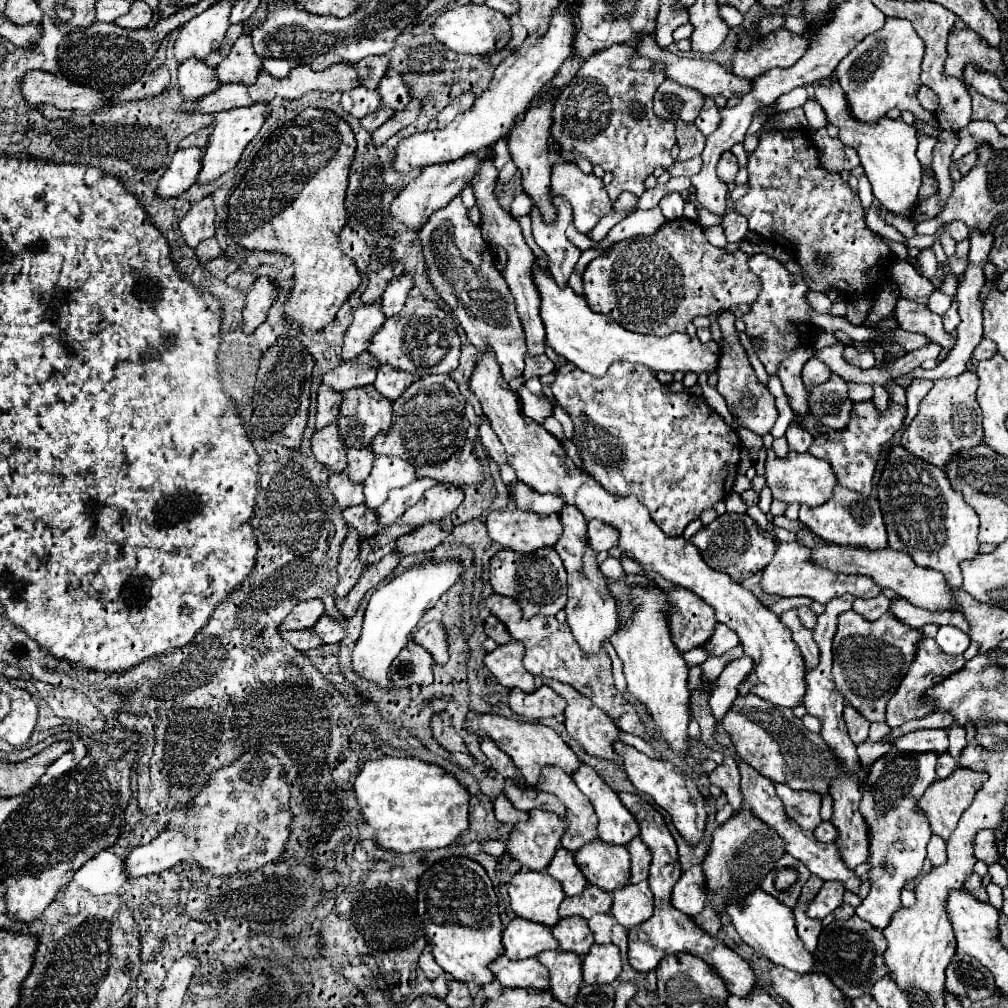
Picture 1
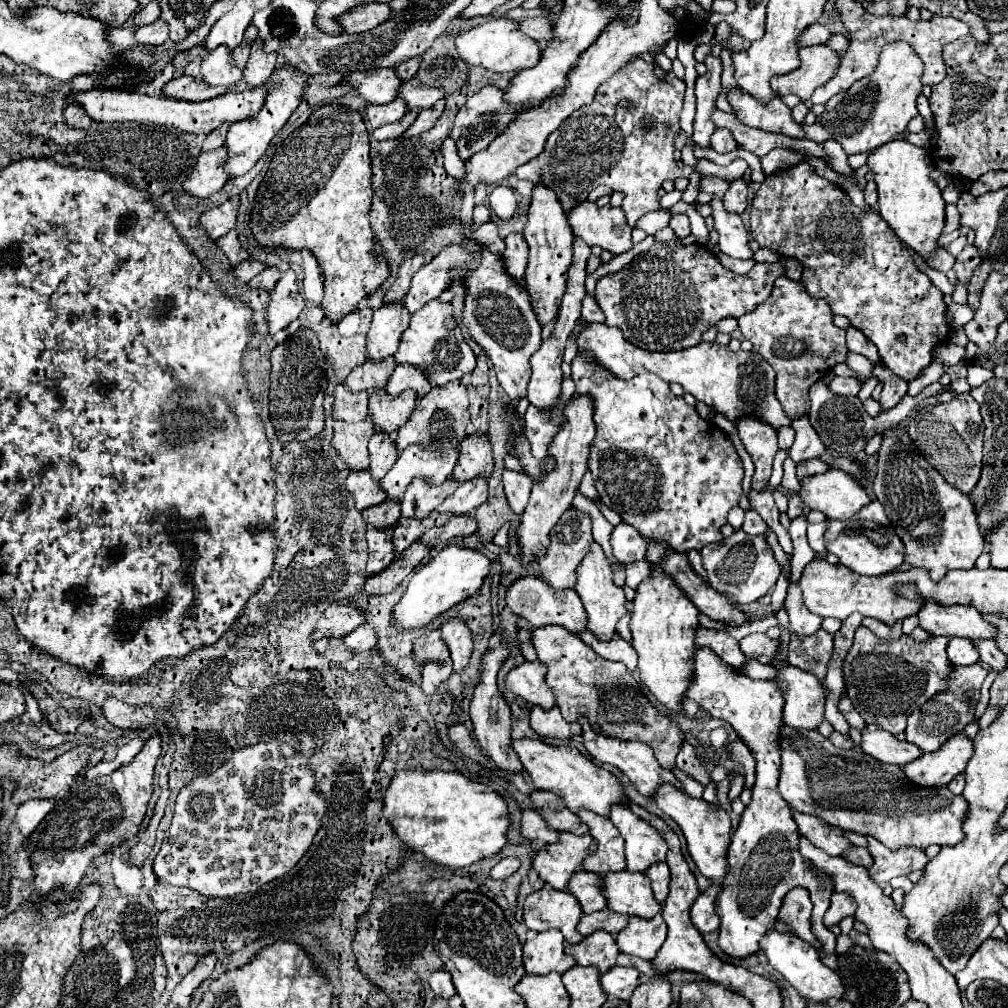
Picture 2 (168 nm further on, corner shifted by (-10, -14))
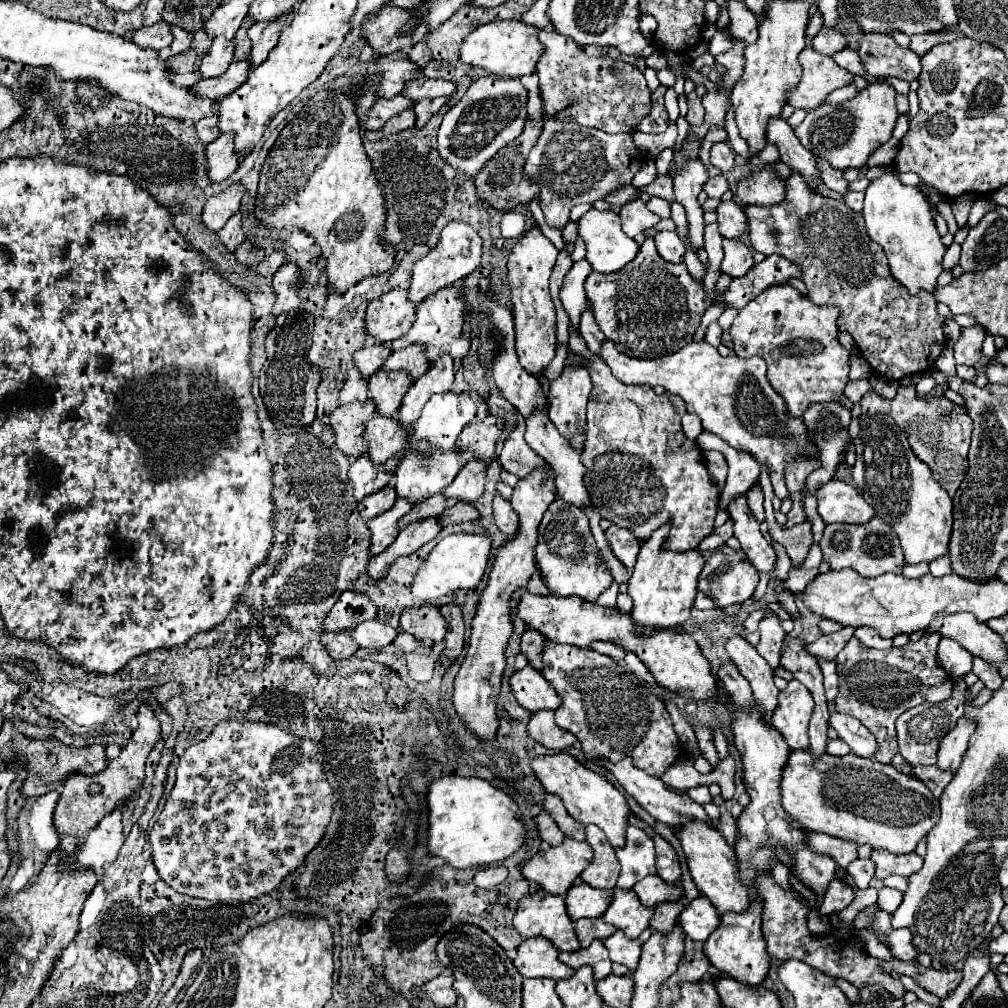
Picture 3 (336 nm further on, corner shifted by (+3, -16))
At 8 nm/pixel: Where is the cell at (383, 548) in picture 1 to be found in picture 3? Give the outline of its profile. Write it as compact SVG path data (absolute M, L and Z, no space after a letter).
M436 494L436 496L428 498L428 500L424 500L424 502L416 504L406 516L400 518L398 524L400 524L400 528L404 528L404 526L408 526L408 524L412 524L412 522L416 522L416 520L428 518L428 516L436 518L436 516L440 516L446 508L450 508L450 506L454 506L454 504L456 504L456 500L446 500L446 498L442 498L442 494Z

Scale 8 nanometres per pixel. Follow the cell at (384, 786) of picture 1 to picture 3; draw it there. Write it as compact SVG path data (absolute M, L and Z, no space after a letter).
M444 776L432 780L426 792L428 838L426 848L452 868L474 868L496 864L514 854L524 842L520 810L510 796L480 778Z

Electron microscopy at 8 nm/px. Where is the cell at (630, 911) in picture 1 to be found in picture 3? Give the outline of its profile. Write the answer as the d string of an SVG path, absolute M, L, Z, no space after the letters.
M646 928L646 932L642 932L640 938L630 940L630 938L626 938L626 934L622 930L616 930L610 938L604 940L604 946L610 952L610 960L624 964L628 970L636 970L640 952L642 952L642 944L650 938L650 934L652 934L652 930Z

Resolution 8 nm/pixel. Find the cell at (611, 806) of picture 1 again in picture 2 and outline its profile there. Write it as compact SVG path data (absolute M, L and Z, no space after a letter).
M625 806L611 808L611 822L625 840L625 858L629 872L645 872L657 862L665 862L667 842L653 826L635 816Z

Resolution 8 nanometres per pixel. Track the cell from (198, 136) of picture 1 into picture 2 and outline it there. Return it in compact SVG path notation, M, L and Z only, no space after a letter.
M219 126L217 130L213 130L207 138L205 138L205 144L203 144L203 150L213 150L213 148L219 148L225 144L225 134L227 134L227 128L229 126Z

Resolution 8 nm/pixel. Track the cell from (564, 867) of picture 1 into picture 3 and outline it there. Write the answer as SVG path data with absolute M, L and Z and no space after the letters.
M574 884L566 892L566 908L572 920L580 918L598 918L608 908L612 900L612 890L590 888L588 884Z

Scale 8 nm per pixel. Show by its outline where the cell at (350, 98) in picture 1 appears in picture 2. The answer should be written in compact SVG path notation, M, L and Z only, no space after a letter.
M395 98L395 102L391 104L383 104L383 106L375 106L375 104L369 104L365 114L367 114L367 120L373 128L379 128L383 124L391 124L391 122L397 122L401 120L405 114L407 114L407 104L401 100L401 98Z

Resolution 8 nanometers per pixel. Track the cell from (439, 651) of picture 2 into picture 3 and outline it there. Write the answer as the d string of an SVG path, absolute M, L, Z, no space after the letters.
M424 604L418 608L406 608L402 612L400 630L412 634L416 640L428 640L432 644L438 644L440 640L444 640L446 622L436 606Z

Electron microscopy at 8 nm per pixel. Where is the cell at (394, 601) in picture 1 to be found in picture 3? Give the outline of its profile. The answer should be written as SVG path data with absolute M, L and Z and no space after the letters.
M452 534L452 536L442 538L434 546L434 550L424 558L420 568L414 572L414 580L410 586L412 596L418 602L434 604L438 598L448 596L456 590L476 588L488 566L488 554L490 554L490 538L488 536Z

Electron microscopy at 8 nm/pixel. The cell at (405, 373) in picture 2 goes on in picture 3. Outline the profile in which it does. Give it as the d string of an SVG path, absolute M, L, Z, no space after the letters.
M412 344L410 348L392 352L392 354L388 356L388 360L384 362L382 368L388 370L388 372L404 370L404 372L412 378L412 382L414 382L414 380L418 380L418 378L426 372L428 360L426 360L424 350L422 350L420 346L416 346L416 344Z

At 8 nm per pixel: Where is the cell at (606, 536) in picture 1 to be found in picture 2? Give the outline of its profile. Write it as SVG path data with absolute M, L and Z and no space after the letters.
M621 522L619 526L613 528L611 546L613 546L615 558L621 564L631 564L631 562L643 560L645 552L647 552L645 538L631 524L625 524L625 522Z

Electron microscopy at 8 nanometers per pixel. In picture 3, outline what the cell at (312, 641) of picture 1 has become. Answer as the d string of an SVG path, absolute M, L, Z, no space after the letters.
M324 632L322 634L322 646L328 648L328 654L334 658L334 660L342 660L342 658L350 658L358 646L352 642L350 638L350 632Z

